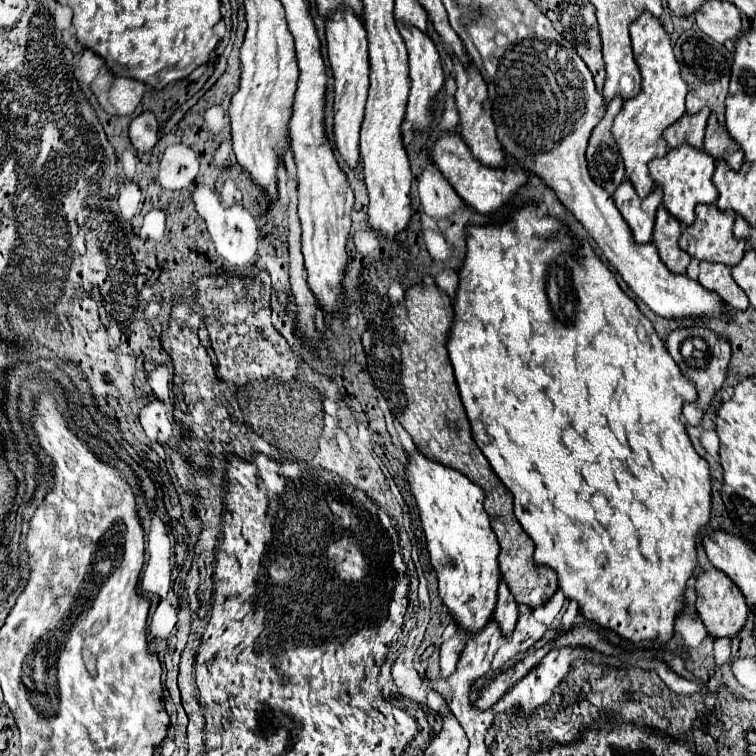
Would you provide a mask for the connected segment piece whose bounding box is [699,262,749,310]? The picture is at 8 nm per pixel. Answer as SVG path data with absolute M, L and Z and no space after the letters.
M701 262L699 270L701 270L699 282L705 288L715 290L725 300L725 304L729 304L733 310L747 310L749 308L749 300L747 300L745 292L741 288L737 288L729 266L715 264L715 262Z

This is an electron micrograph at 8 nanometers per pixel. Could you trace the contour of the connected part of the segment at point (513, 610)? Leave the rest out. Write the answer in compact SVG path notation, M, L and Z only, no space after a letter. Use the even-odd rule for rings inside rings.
M501 582L499 584L499 594L497 594L497 606L495 606L495 614L493 614L493 620L497 620L501 632L505 636L511 636L513 630L515 630L515 624L519 620L519 606L513 598L513 594L509 592L507 584Z

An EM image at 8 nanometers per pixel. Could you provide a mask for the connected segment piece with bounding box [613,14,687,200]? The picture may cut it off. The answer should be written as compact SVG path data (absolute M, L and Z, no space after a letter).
M641 14L633 24L631 24L631 40L633 40L633 52L635 52L635 62L639 64L643 82L641 82L641 92L625 100L623 110L617 114L613 122L613 136L619 146L621 158L625 162L627 178L635 186L639 198L647 198L653 192L653 180L649 176L647 164L657 158L667 154L667 144L663 140L665 128L675 124L683 114L685 114L685 96L687 96L687 84L681 78L679 64L675 60L671 42L667 32L663 30L661 22L653 18L651 14Z

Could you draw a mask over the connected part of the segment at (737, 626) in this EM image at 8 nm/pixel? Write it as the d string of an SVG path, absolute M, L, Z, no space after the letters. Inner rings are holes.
M707 570L701 576L697 576L697 584L695 584L695 592L697 592L697 612L709 632L709 636L713 638L733 638L737 636L749 616L749 608L745 604L745 598L741 596L741 590L729 580L729 576L721 570Z

